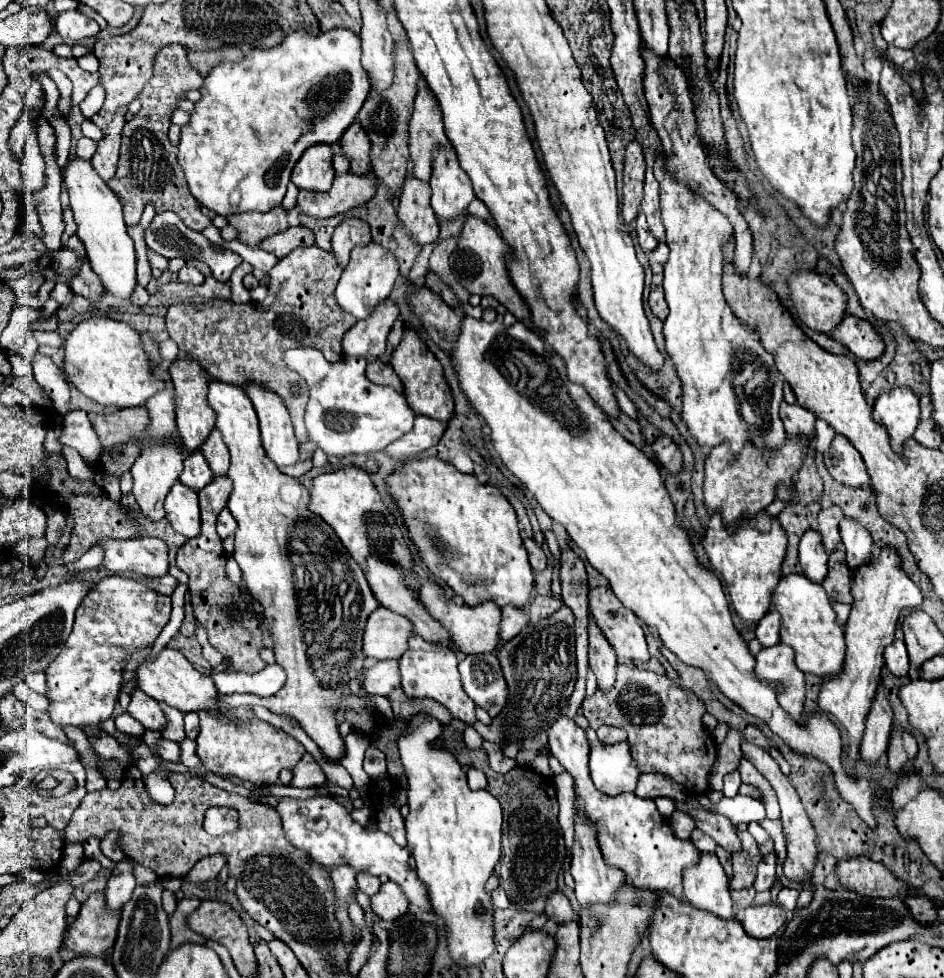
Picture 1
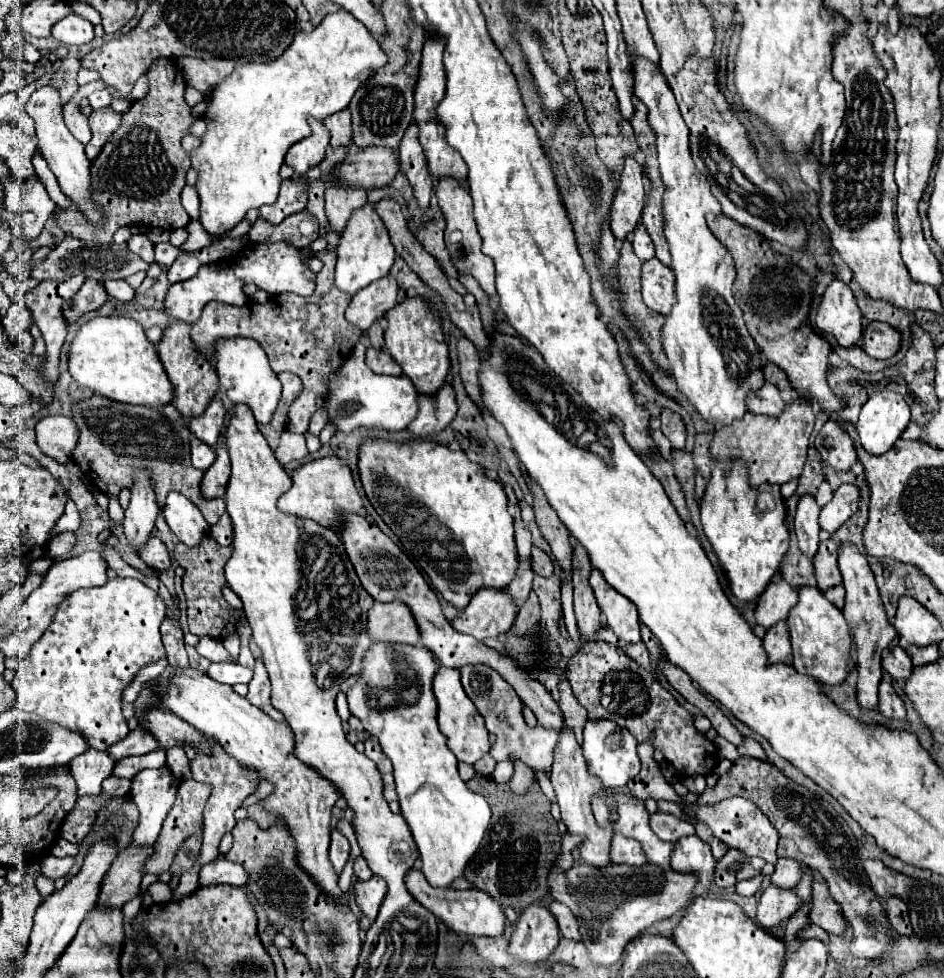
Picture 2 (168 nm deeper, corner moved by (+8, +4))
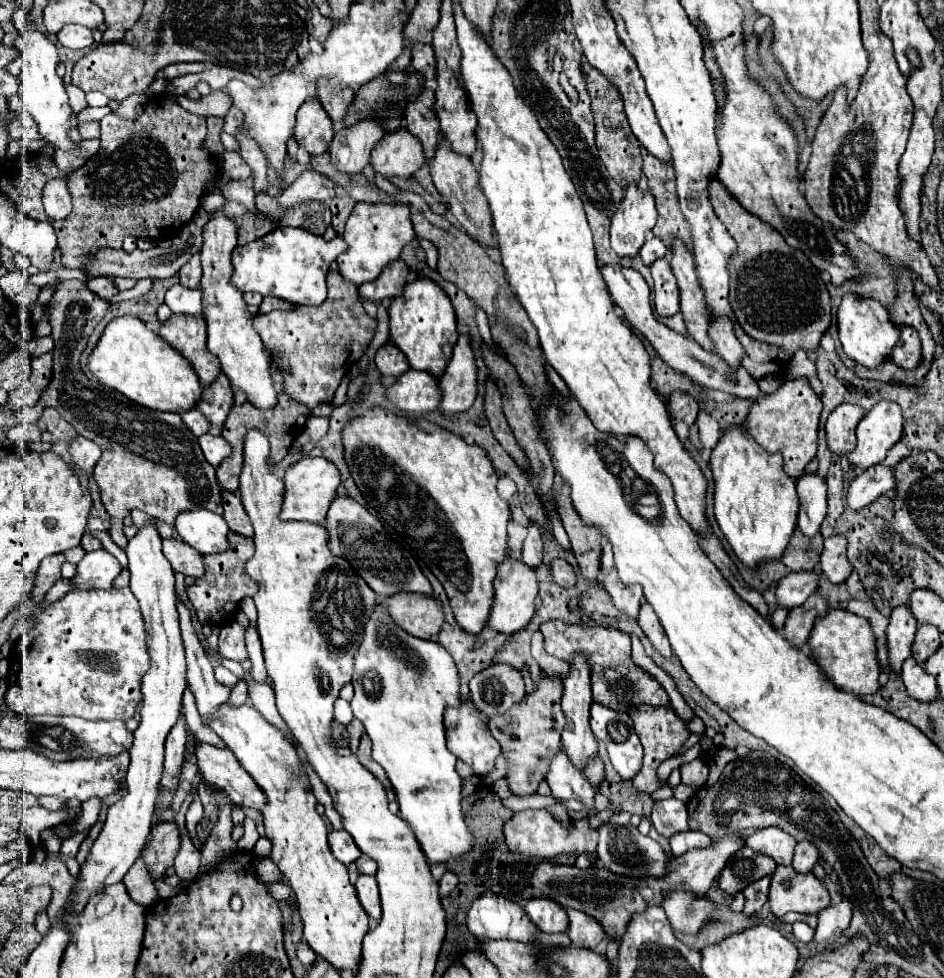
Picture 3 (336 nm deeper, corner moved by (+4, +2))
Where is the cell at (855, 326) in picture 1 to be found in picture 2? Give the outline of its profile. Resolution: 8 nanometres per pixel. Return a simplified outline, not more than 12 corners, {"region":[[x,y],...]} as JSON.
{"region":[[869,322],[859,346],[869,358],[887,360],[899,350],[899,332]]}

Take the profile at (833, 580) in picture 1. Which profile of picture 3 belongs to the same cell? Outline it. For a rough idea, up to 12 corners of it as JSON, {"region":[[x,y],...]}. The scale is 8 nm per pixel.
{"region":[[843,534],[825,540],[821,568],[835,584],[849,578]]}

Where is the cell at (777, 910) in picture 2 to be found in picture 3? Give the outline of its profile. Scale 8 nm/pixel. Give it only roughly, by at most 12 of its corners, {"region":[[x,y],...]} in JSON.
{"region":[[777,866],[769,906],[817,914],[829,906],[829,890],[813,872]]}

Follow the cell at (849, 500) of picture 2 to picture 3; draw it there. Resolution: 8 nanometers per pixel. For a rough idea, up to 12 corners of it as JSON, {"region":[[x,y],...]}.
{"region":[[893,466],[853,478],[847,504],[859,510],[895,488]]}

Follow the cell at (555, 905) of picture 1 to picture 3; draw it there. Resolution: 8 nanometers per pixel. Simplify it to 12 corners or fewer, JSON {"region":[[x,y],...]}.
{"region":[[567,910],[577,948],[601,948],[607,938],[595,918]]}

